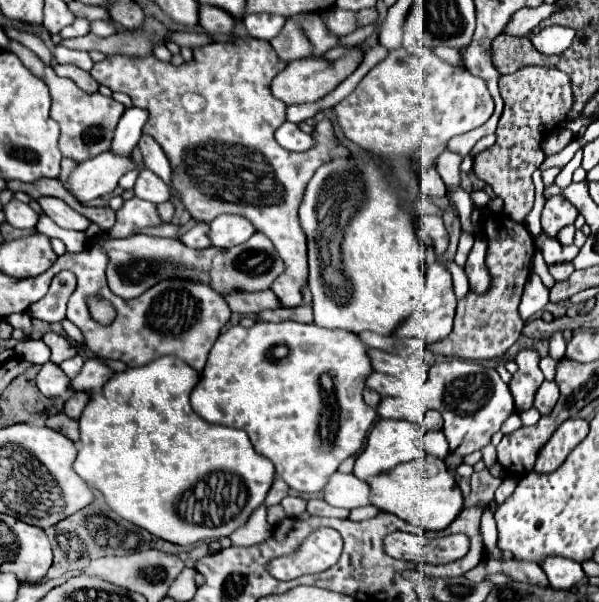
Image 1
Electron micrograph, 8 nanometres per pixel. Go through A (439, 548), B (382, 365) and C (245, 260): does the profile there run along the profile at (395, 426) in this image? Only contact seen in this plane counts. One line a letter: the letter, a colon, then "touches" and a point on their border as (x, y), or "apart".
A: apart
B: apart
C: apart

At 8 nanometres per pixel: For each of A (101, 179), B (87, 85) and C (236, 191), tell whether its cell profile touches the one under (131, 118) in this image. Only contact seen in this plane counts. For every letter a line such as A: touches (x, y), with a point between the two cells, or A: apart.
A: touches (120, 153)
B: apart
C: touches (148, 114)

